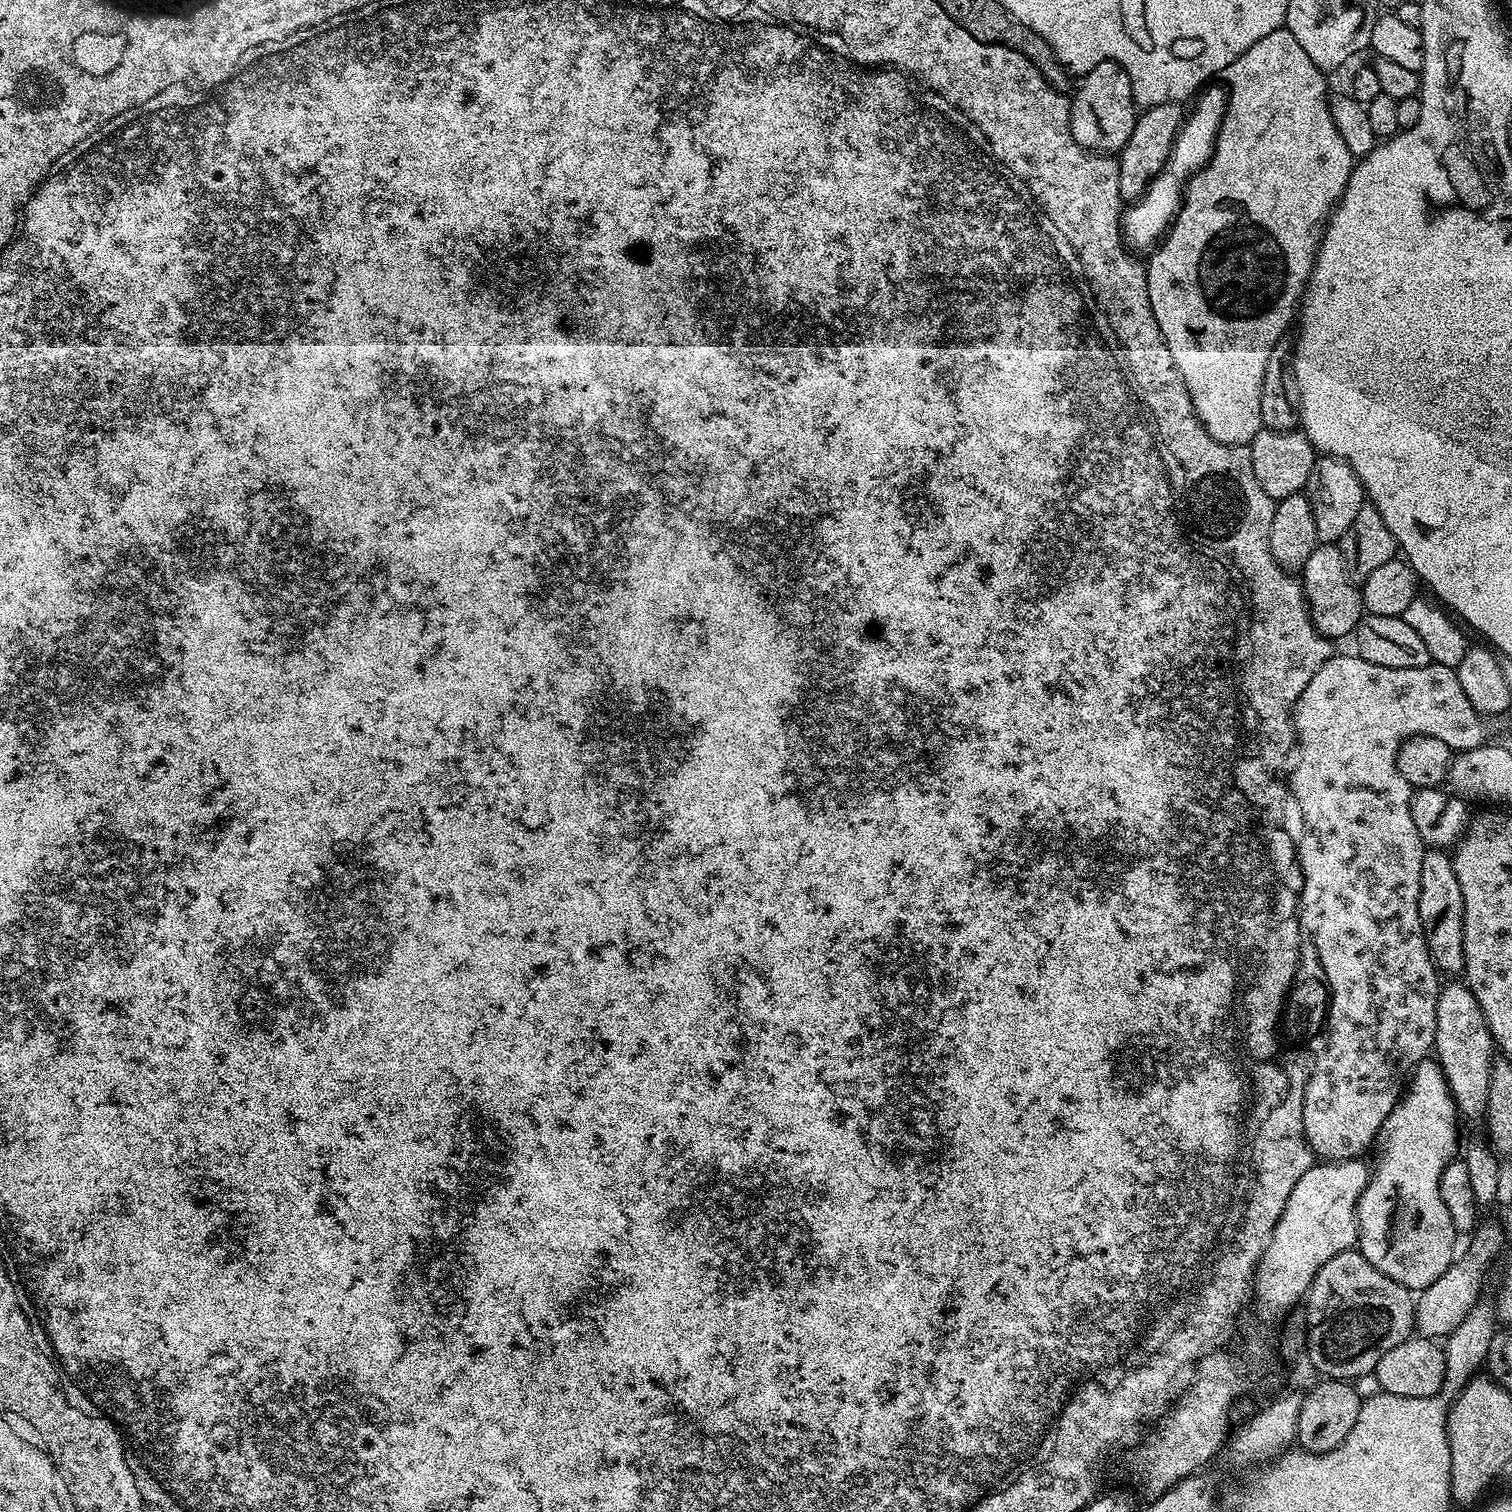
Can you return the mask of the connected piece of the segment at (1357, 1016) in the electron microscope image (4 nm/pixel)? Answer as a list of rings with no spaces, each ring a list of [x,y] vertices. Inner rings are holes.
[[[1334,654],[1329,658],[1328,661],[1318,670],[1318,674],[1314,674],[1314,678],[1310,678],[1310,683],[1306,686],[1306,690],[1302,690],[1302,694],[1296,699],[1296,706],[1292,709],[1292,726],[1294,729],[1294,736],[1297,741],[1301,740],[1300,744],[1300,761],[1296,764],[1296,769],[1292,772],[1292,784],[1290,780],[1290,794],[1296,798],[1301,810],[1301,814],[1305,822],[1309,826],[1308,833],[1304,837],[1299,837],[1298,840],[1298,855],[1300,857],[1300,870],[1302,875],[1303,888],[1300,891],[1300,927],[1308,935],[1310,939],[1316,944],[1316,948],[1320,951],[1320,960],[1324,960],[1324,968],[1328,968],[1327,974],[1323,977],[1323,980],[1327,984],[1327,991],[1330,993],[1330,999],[1328,1000],[1328,1019],[1327,1026],[1329,1028],[1329,1044],[1328,1047],[1323,1049],[1322,1055],[1319,1060],[1316,1061],[1314,1067],[1311,1069],[1312,1077],[1308,1080],[1308,1089],[1303,1089],[1302,1095],[1304,1097],[1304,1137],[1308,1139],[1308,1145],[1312,1147],[1313,1153],[1321,1161],[1324,1162],[1335,1162],[1337,1160],[1355,1160],[1363,1157],[1364,1151],[1368,1147],[1377,1143],[1380,1135],[1380,1128],[1386,1122],[1386,1118],[1390,1114],[1390,1110],[1394,1110],[1394,1106],[1400,1101],[1402,1093],[1405,1091],[1406,1085],[1412,1075],[1415,1072],[1418,1065],[1426,1059],[1429,1059],[1430,1053],[1435,1049],[1436,1046],[1436,1027],[1438,1026],[1438,994],[1442,987],[1442,976],[1435,966],[1435,962],[1431,958],[1431,950],[1428,948],[1427,938],[1424,936],[1424,930],[1422,922],[1419,920],[1419,879],[1421,877],[1422,869],[1422,858],[1426,849],[1424,840],[1418,834],[1418,826],[1414,826],[1414,818],[1410,814],[1410,806],[1412,805],[1412,793],[1414,791],[1411,784],[1408,783],[1408,779],[1402,774],[1402,770],[1398,770],[1398,762],[1396,761],[1396,755],[1398,750],[1404,741],[1408,740],[1412,736],[1435,736],[1438,730],[1436,728],[1444,728],[1442,731],[1442,738],[1446,742],[1446,746],[1450,746],[1453,750],[1465,750],[1474,747],[1482,747],[1489,739],[1488,728],[1486,725],[1485,717],[1480,715],[1478,710],[1474,710],[1474,706],[1470,706],[1470,700],[1466,698],[1466,694],[1462,690],[1462,682],[1458,682],[1458,674],[1455,668],[1447,668],[1446,665],[1431,663],[1426,666],[1418,666],[1417,668],[1395,668],[1394,666],[1378,666],[1374,662],[1366,662],[1358,654],[1351,654],[1352,656],[1340,656],[1340,654]]]

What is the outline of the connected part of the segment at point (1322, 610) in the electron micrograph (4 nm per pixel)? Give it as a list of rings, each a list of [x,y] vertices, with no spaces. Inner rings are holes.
[[[1317,543],[1314,554],[1306,558],[1302,583],[1316,631],[1333,642],[1339,642],[1343,636],[1351,637],[1360,624],[1360,617],[1365,615],[1364,597],[1361,589],[1348,576],[1346,562],[1342,562],[1342,554],[1336,544]]]

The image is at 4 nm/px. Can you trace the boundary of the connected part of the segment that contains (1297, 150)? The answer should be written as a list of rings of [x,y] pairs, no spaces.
[[[1282,27],[1266,34],[1266,38],[1258,38],[1246,54],[1234,58],[1230,66],[1222,73],[1223,83],[1228,94],[1228,109],[1225,120],[1221,124],[1217,136],[1213,158],[1199,173],[1188,181],[1184,189],[1183,204],[1172,221],[1171,228],[1160,240],[1158,247],[1151,253],[1152,261],[1147,261],[1148,297],[1154,310],[1154,318],[1164,335],[1164,344],[1174,358],[1174,366],[1178,374],[1182,374],[1186,390],[1192,399],[1196,416],[1202,426],[1219,444],[1251,445],[1252,439],[1262,431],[1260,415],[1262,414],[1262,378],[1266,374],[1266,358],[1270,358],[1270,350],[1278,341],[1285,339],[1288,327],[1293,327],[1302,303],[1304,289],[1312,268],[1316,265],[1316,251],[1320,249],[1320,237],[1340,199],[1344,196],[1346,186],[1350,182],[1350,174],[1354,167],[1354,155],[1348,149],[1336,120],[1332,117],[1332,108],[1328,105],[1328,84],[1326,73],[1310,62],[1310,54],[1302,50],[1302,45],[1288,27]]]

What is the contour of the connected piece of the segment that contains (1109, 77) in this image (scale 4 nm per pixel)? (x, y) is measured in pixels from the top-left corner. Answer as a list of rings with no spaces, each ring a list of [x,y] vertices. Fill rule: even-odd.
[[[1098,62],[1094,70],[1083,73],[1080,89],[1072,101],[1072,133],[1076,141],[1089,152],[1119,153],[1126,146],[1136,125],[1138,105],[1132,96],[1132,83],[1118,62]]]

